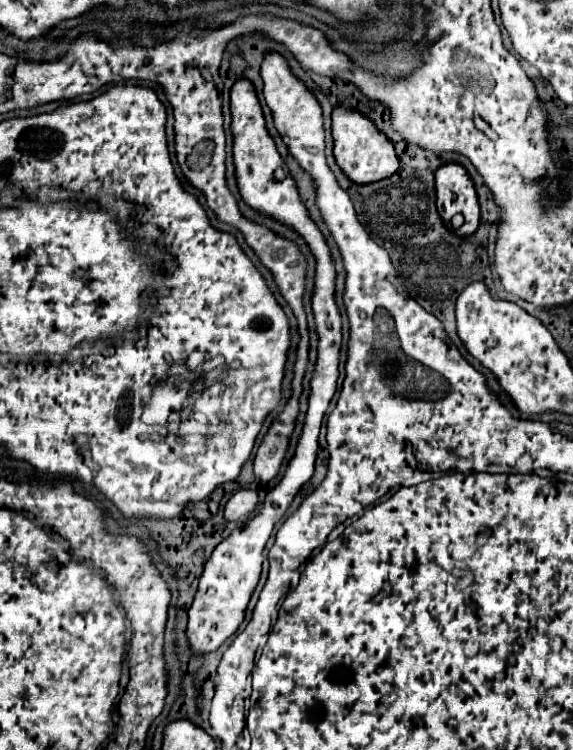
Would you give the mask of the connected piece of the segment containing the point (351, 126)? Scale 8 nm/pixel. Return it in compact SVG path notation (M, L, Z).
M338 104L332 112L332 136L334 136L334 156L340 168L352 182L376 182L394 174L400 166L394 144L376 128L376 124L354 108Z

